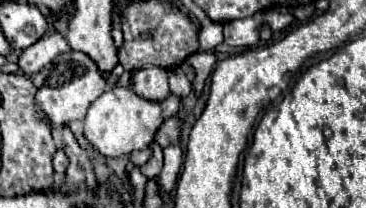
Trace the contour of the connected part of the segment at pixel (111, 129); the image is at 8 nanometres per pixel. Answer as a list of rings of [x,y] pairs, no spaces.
[[[115,86],[107,92],[103,92],[87,110],[87,116],[83,120],[83,134],[85,138],[97,146],[97,150],[103,156],[119,158],[119,156],[129,156],[133,150],[145,150],[155,138],[155,132],[159,126],[173,114],[177,114],[181,106],[181,98],[175,94],[169,94],[165,100],[155,102],[155,100],[145,100],[137,96],[131,88]]]

